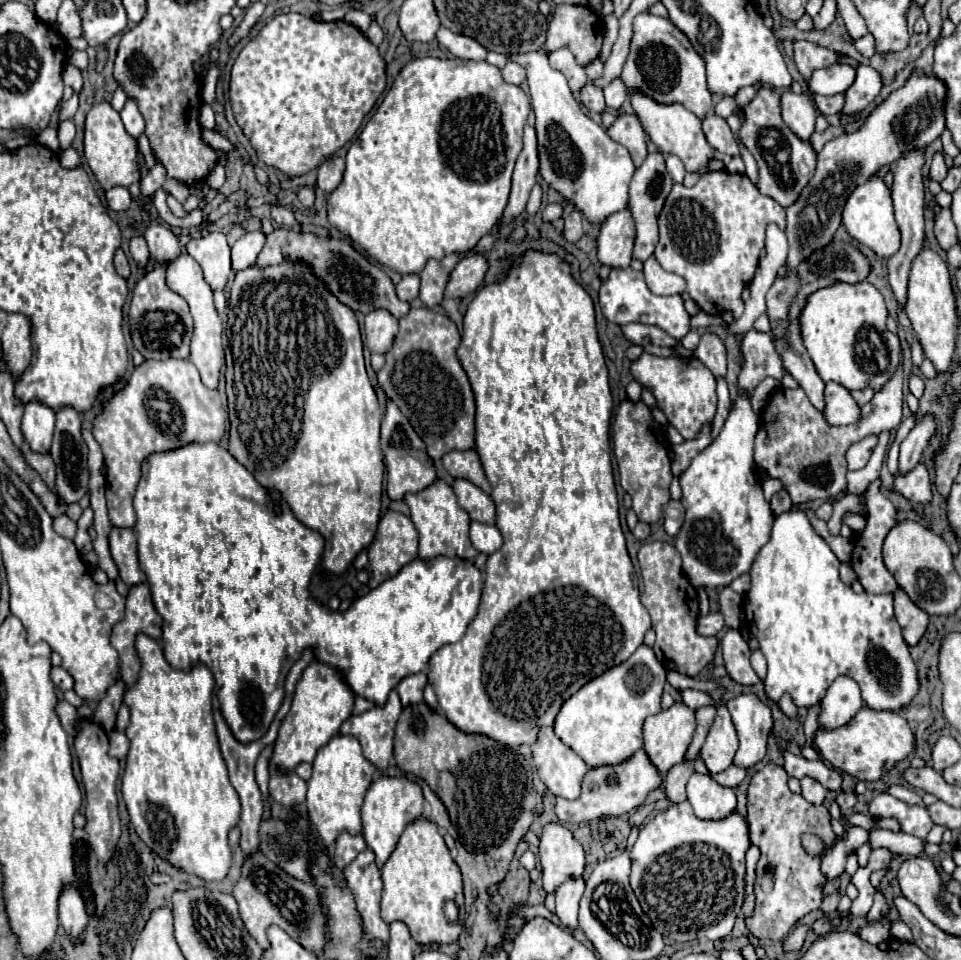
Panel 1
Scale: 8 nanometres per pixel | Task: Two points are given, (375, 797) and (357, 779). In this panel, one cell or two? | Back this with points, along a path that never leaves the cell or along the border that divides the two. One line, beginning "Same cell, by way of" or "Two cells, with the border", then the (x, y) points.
Two cells, with the border (361, 833), (361, 813), (364, 796), (373, 780)

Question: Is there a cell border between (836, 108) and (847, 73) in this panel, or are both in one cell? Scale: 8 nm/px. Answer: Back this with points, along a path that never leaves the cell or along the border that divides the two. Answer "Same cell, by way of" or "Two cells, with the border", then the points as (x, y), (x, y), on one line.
Two cells, with the border (812, 95), (821, 94), (824, 96), (833, 96), (834, 94), (845, 93)

